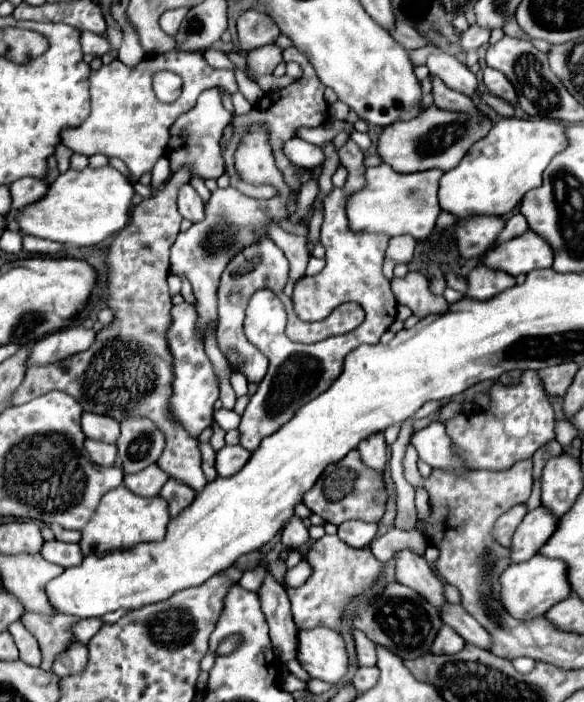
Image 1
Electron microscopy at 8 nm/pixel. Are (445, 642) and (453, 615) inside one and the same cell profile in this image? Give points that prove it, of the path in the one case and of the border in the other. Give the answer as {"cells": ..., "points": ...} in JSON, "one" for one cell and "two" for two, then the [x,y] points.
{"cells":"two","points":[[444,623],[451,626],[461,638],[465,639],[466,643]]}

